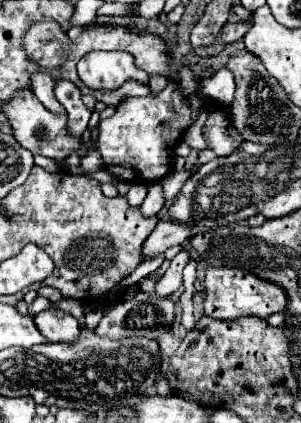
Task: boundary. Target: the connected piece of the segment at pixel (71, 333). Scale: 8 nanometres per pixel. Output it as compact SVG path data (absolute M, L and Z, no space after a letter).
M53 305L35 315L35 325L49 343L77 341L81 331L79 321L71 313L65 313Z

